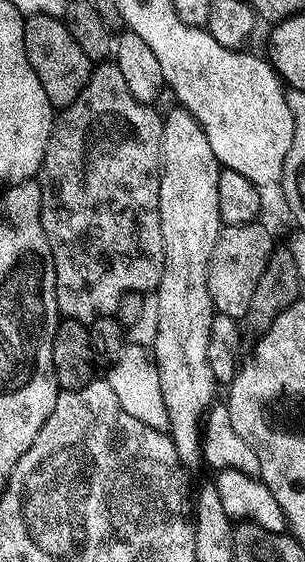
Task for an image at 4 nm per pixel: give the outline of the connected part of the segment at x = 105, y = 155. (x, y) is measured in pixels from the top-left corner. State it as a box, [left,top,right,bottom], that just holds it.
[37,61,163,324]

